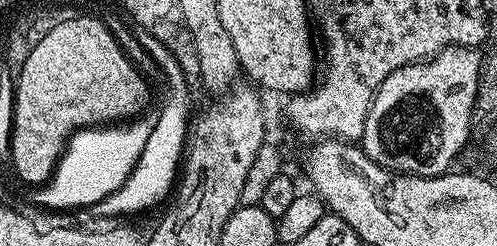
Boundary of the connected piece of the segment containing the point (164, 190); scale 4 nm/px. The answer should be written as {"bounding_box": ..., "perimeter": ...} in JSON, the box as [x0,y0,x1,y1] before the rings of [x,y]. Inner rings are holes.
{"bounding_box":[94,99,190,218],"perimeter":[[[174,99],[178,100],[170,100],[161,105],[162,110],[158,123],[152,135],[148,137],[135,168],[129,174],[128,179],[123,182],[123,186],[94,206],[94,211],[100,217],[116,218],[122,214],[136,214],[154,207],[163,199],[164,202],[169,197],[184,158],[190,124],[186,106],[180,101],[182,99]]]}

